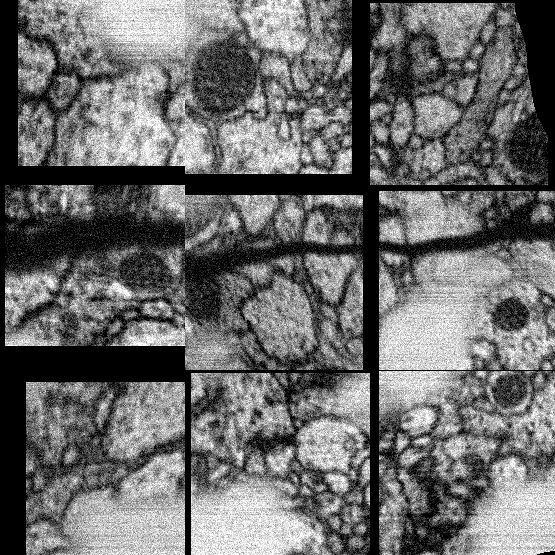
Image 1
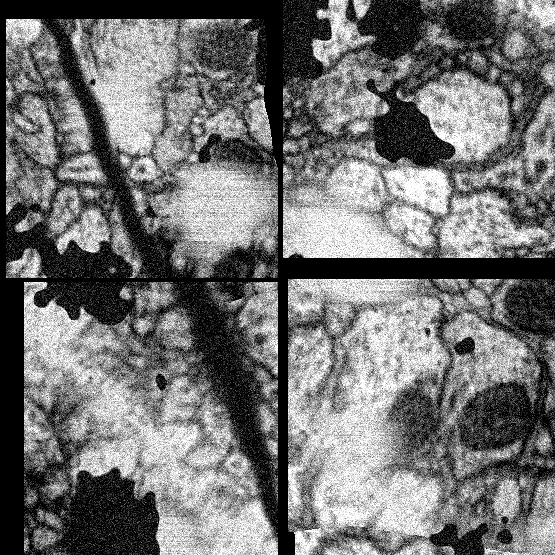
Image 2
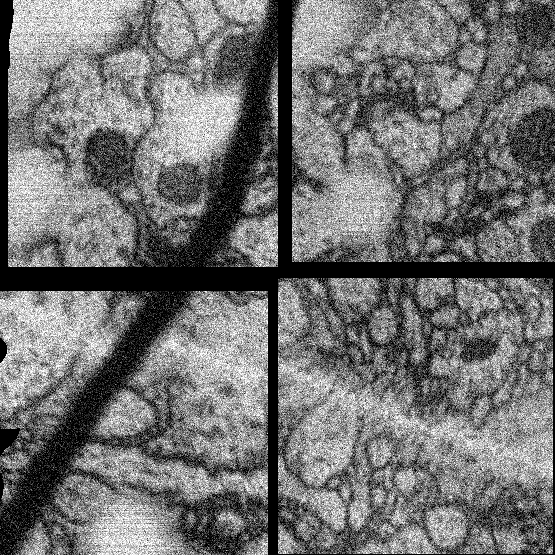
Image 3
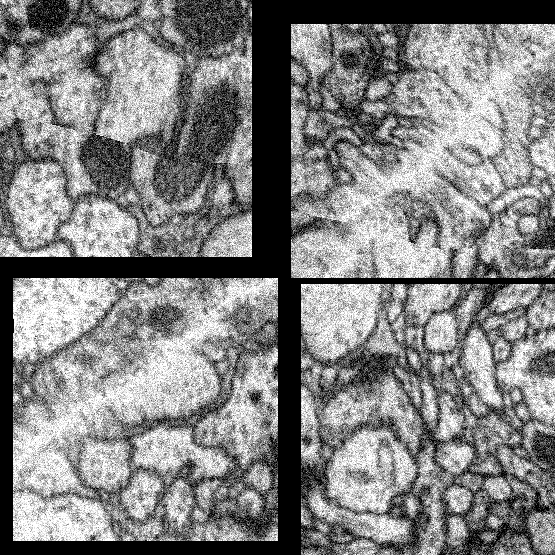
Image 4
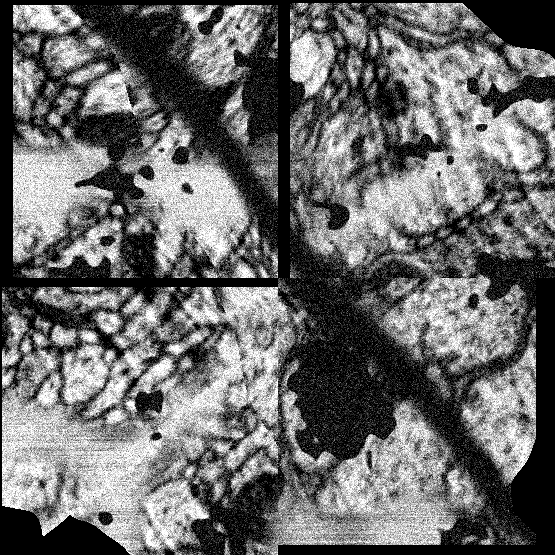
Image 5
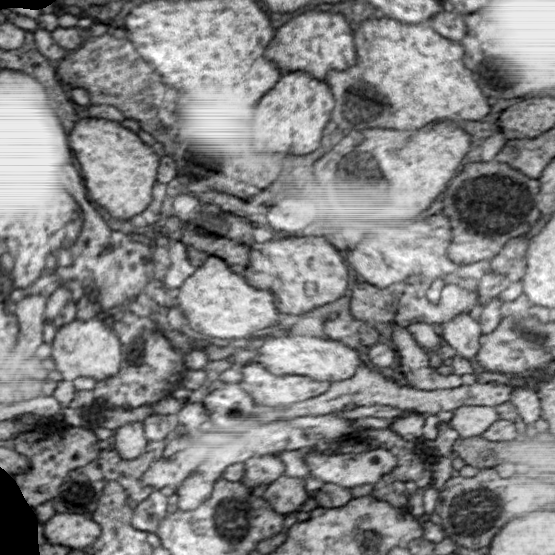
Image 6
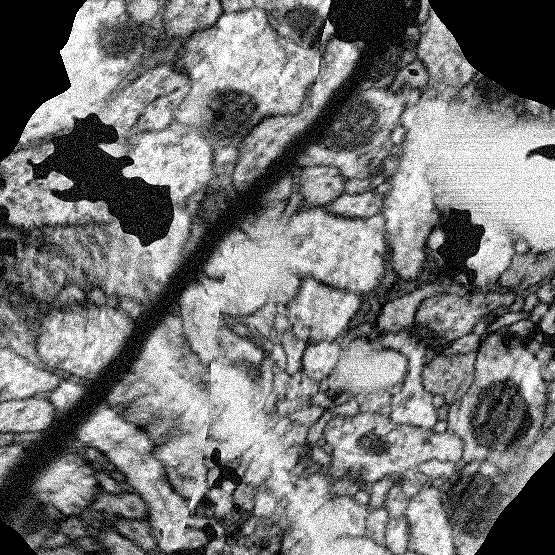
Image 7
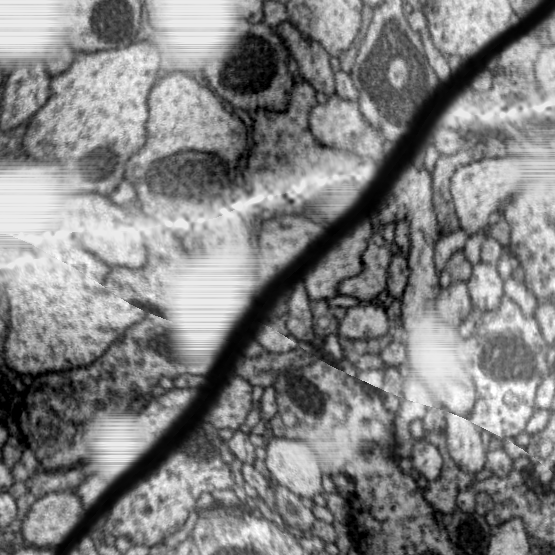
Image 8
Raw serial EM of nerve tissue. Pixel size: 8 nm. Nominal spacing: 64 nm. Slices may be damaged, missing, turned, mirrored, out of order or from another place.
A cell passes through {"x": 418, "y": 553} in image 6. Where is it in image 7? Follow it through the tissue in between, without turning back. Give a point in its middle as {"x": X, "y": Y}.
{"x": 550, "y": 370}

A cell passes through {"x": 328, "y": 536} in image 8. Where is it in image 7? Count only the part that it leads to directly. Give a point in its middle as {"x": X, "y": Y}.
{"x": 133, "y": 531}

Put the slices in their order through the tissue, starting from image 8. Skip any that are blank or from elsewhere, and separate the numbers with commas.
8, 5, 6, 2, 1, 4, 3, 7

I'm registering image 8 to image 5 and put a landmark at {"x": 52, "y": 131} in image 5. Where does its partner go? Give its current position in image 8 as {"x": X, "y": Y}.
{"x": 548, "y": 347}

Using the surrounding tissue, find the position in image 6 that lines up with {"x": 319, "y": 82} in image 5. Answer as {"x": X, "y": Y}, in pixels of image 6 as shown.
{"x": 85, "y": 324}

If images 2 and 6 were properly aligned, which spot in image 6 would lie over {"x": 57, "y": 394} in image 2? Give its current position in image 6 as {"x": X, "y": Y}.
{"x": 159, "y": 302}

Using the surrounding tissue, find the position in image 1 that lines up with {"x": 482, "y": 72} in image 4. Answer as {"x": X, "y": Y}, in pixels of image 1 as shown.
{"x": 478, "y": 16}

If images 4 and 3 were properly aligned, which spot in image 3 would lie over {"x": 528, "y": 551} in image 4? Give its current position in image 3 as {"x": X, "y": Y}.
{"x": 432, "y": 548}

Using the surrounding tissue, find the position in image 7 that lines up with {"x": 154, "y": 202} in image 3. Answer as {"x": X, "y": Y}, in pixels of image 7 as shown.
{"x": 248, "y": 172}

